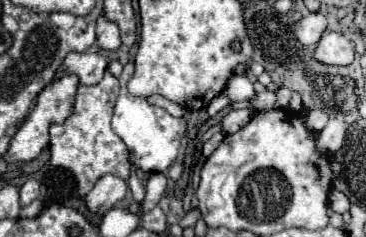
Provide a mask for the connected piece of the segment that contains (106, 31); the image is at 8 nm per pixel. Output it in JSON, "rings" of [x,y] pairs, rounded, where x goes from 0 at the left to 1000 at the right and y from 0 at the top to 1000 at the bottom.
{"rings":[[[270,72],[265,89],[265,190],[281,207],[320,207],[331,190],[320,105],[292,89],[287,72]]]}

